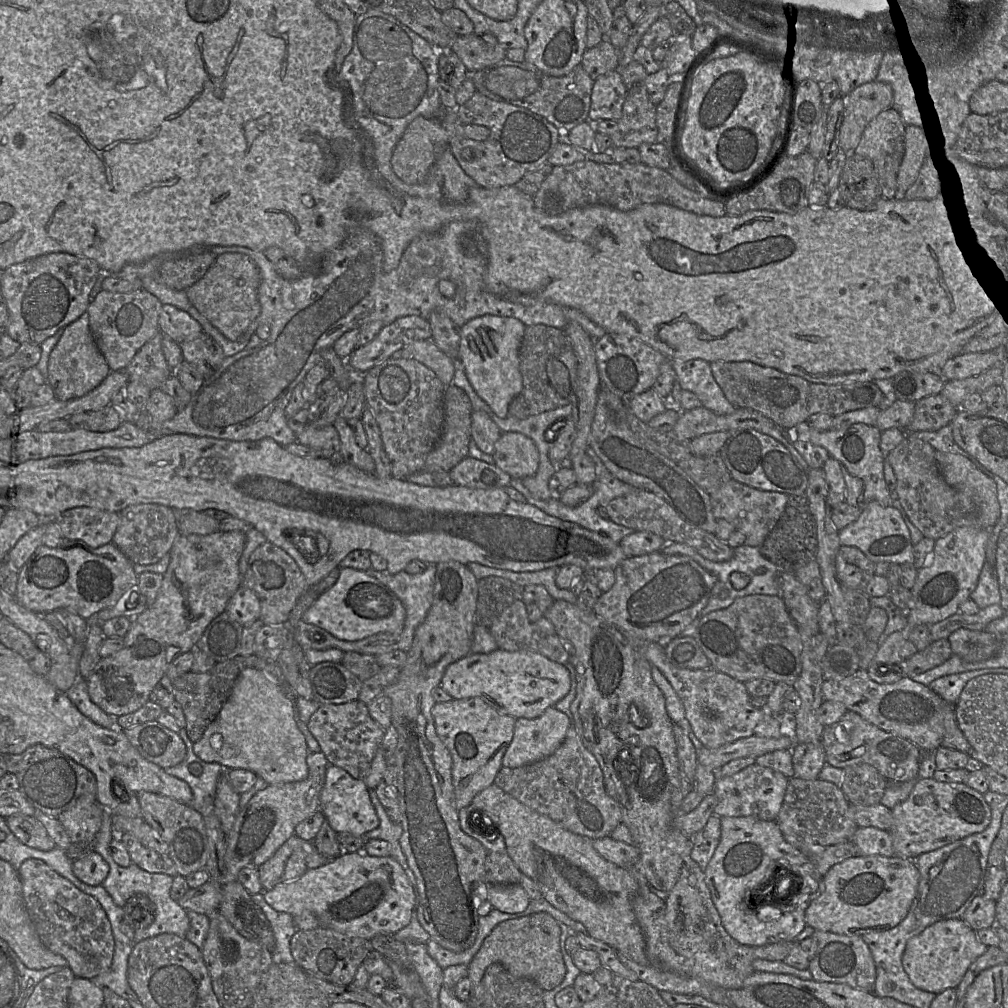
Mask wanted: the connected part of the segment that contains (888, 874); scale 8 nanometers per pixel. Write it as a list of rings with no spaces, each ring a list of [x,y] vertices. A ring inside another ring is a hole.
[[[854,856],[832,866],[822,877],[822,893],[811,901],[805,911],[805,923],[814,930],[840,935],[862,936],[871,932],[889,930],[907,916],[916,897],[920,872],[915,860],[898,856]]]

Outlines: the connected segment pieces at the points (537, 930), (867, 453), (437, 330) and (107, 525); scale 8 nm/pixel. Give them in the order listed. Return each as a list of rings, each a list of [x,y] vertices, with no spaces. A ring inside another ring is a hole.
[[[546,912],[534,913],[499,923],[484,940],[468,965],[468,978],[478,985],[486,969],[493,963],[502,964],[515,977],[529,978],[544,991],[562,983],[566,966],[560,947],[560,922]]]
[[[801,422],[792,429],[794,440],[811,442],[825,448],[841,466],[846,484],[846,500],[849,505],[864,507],[875,501],[883,506],[893,505],[892,493],[884,476],[885,455],[880,448],[882,431],[875,425],[858,423],[843,430],[818,431],[807,422]]]
[[[434,311],[428,321],[433,342],[452,359],[459,356],[461,327],[441,312]]]
[[[76,507],[65,511],[55,518],[63,536],[70,541],[83,541],[92,548],[99,548],[113,542],[120,523],[117,512],[109,512],[91,507]]]

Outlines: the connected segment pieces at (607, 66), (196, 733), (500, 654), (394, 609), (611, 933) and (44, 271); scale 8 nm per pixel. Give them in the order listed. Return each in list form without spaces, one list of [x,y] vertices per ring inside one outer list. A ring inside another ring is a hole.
[[[605,37],[601,43],[593,48],[585,50],[581,65],[588,75],[593,79],[616,70],[619,66],[619,51],[609,38]]]
[[[256,654],[238,655],[230,660],[217,662],[211,670],[205,673],[187,672],[173,680],[173,687],[175,701],[182,706],[186,718],[187,735],[193,743],[201,739],[207,727],[215,720],[226,703],[239,674],[245,668],[261,670],[278,684],[293,702],[297,701],[298,694],[285,679],[278,662],[263,659]]]
[[[497,649],[490,653],[470,653],[450,664],[440,686],[453,699],[480,697],[501,714],[534,719],[568,694],[571,677],[565,665],[540,653]]]
[[[342,567],[336,583],[317,598],[304,612],[301,620],[328,631],[338,639],[357,641],[377,633],[400,633],[405,619],[406,609],[389,587],[365,571]]]
[[[495,783],[473,798],[469,813],[472,813],[473,819],[478,819],[478,823],[482,821],[485,831],[497,832],[504,837],[508,855],[520,872],[535,882],[543,898],[552,906],[580,922],[590,937],[605,942],[640,965],[649,965],[644,935],[633,911],[638,884],[630,869],[606,860],[594,849],[592,839],[573,833],[551,818],[528,808]]]
[[[65,252],[9,266],[3,270],[1,279],[1,292],[8,309],[4,332],[20,344],[41,345],[87,311],[91,291],[101,273],[104,272],[92,259]]]

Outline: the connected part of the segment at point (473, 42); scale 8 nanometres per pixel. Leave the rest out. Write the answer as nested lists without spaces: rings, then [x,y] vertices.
[[[475,34],[457,36],[451,45],[451,51],[461,59],[469,72],[483,69],[506,58],[506,49],[500,43],[490,45]]]

